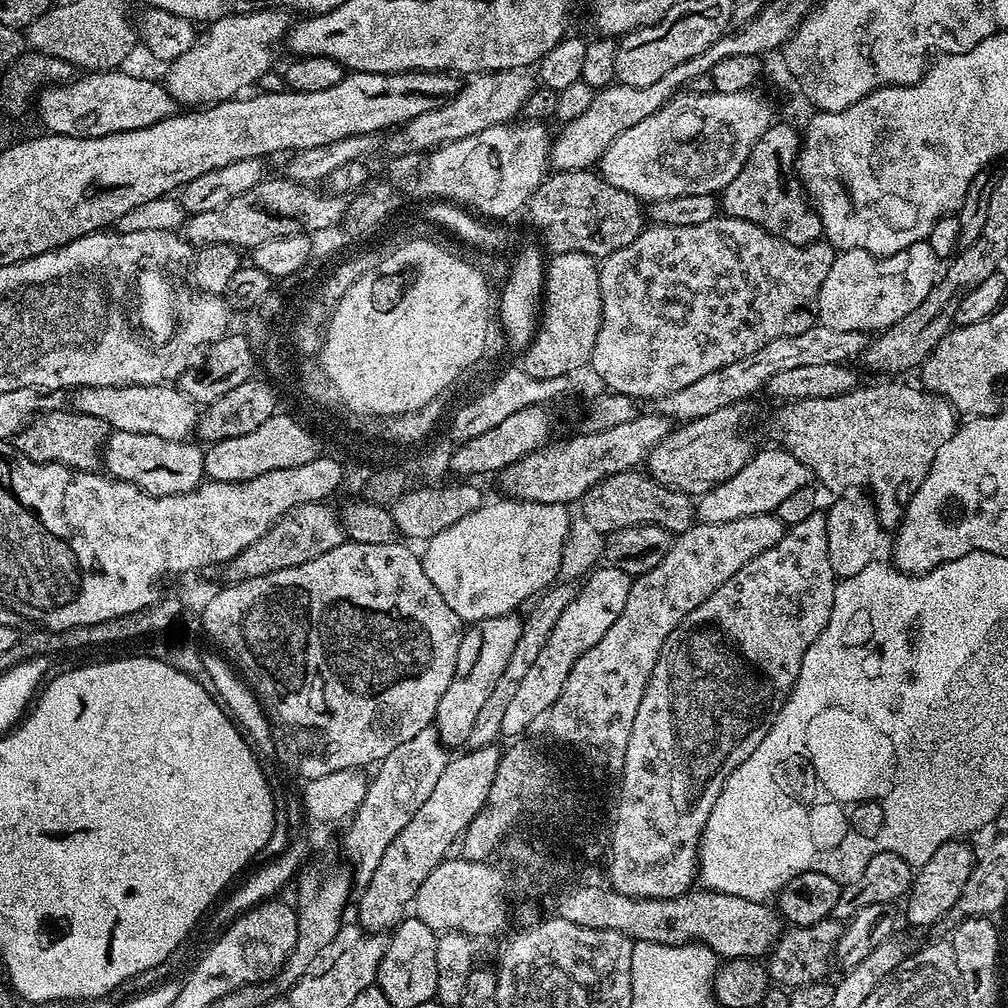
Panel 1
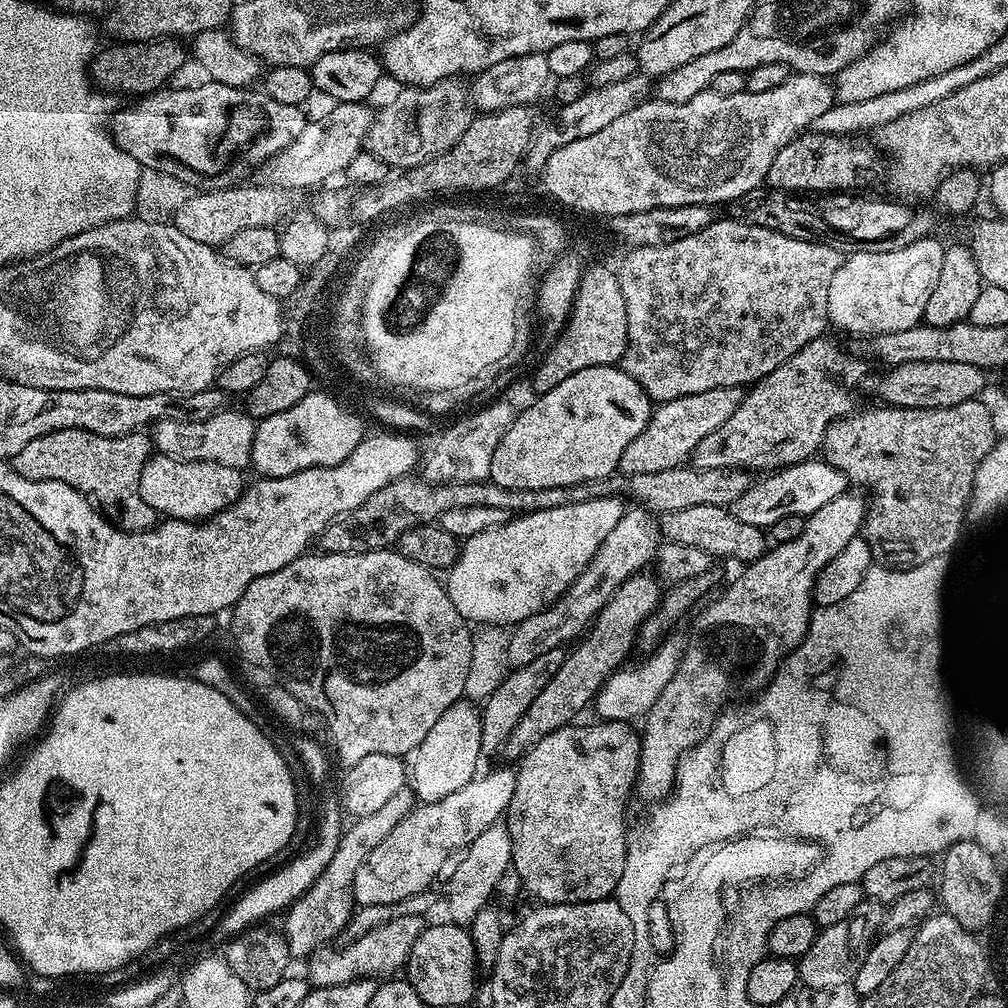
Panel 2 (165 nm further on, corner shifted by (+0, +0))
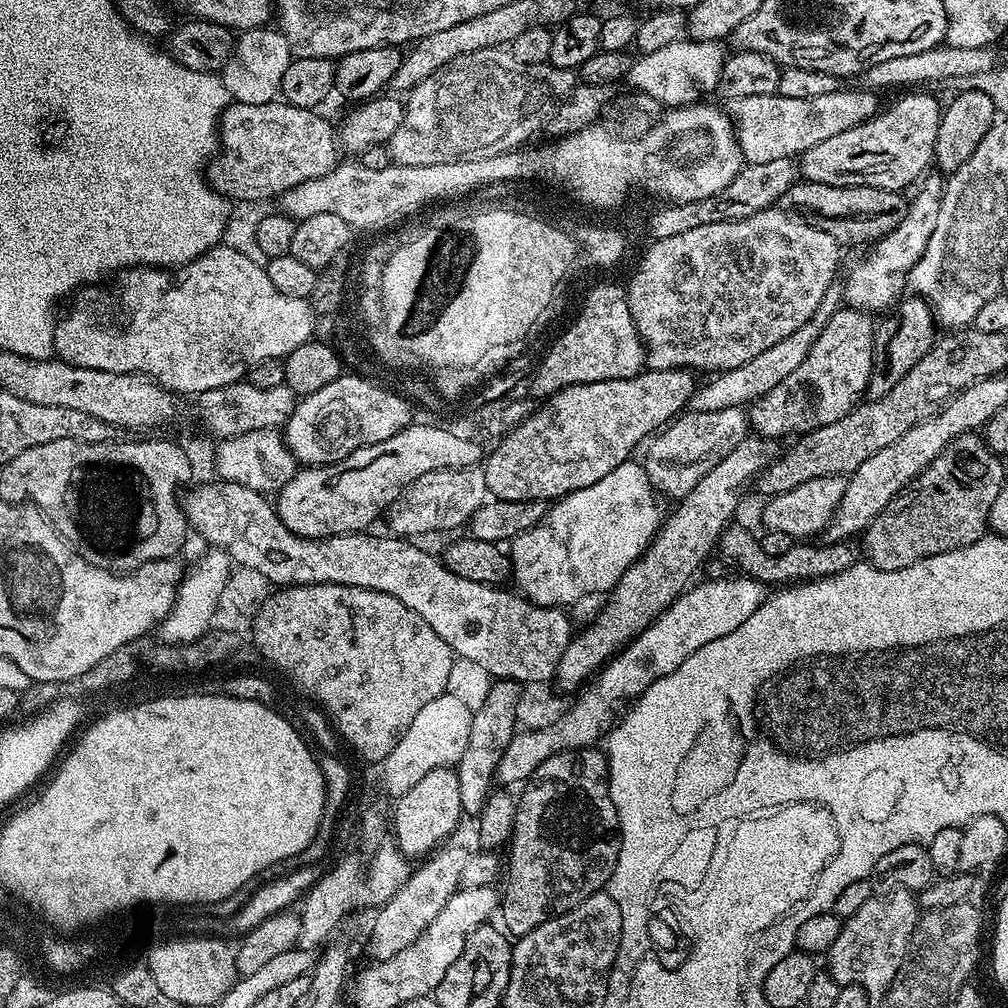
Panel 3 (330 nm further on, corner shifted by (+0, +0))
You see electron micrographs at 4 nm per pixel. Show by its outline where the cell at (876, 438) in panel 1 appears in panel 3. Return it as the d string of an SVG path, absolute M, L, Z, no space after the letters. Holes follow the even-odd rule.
M968 432L955 441L954 448L958 451L951 456L951 451L946 450L925 472L921 472L908 487L903 488L898 495L892 497L891 504L882 510L864 529L864 552L867 563L873 568L883 572L897 572L919 560L930 558L934 554L942 554L950 550L958 550L978 542L989 531L990 510L994 506L994 498L1006 483L1004 476L1005 461L995 455L988 446L988 441L983 435Z

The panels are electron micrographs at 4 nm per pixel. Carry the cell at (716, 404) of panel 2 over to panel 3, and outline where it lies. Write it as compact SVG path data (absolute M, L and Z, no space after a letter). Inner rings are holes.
M832 283L826 290L818 310L814 310L812 317L802 326L798 326L798 330L794 330L794 334L790 334L777 345L770 346L770 350L762 350L762 354L750 358L750 362L742 362L742 366L738 366L734 370L715 373L709 379L712 380L709 384L704 385L703 383L692 396L691 411L744 408L755 404L766 394L770 394L770 390L774 390L774 386L778 386L778 382L786 382L786 378L790 378L790 374L794 374L794 370L798 370L798 366L802 366L802 362L806 362L806 358L810 354L810 346L814 346L814 342L818 342L818 334L822 334L826 322L830 322L830 318L844 303L843 287L839 283Z

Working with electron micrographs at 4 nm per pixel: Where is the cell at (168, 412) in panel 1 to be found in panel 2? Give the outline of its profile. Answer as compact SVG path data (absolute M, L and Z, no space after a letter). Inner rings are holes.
M228 411L205 415L205 420L157 420L150 428L150 439L155 451L161 456L186 462L218 462L222 466L247 469L252 462L257 421L247 411Z

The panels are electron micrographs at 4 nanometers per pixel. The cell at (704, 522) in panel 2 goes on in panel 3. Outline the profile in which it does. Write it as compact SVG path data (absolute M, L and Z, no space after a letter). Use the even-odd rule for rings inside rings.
M730 526L720 535L719 555L736 568L740 567L737 569L743 575L752 576L755 580L760 580L769 586L775 586L775 584L792 586L797 582L827 580L828 577L838 575L858 560L858 552L856 556L855 550L851 548L853 545L848 542L796 542L790 550L786 550L786 554L781 556L766 554L766 550L762 550L757 533L736 527Z

